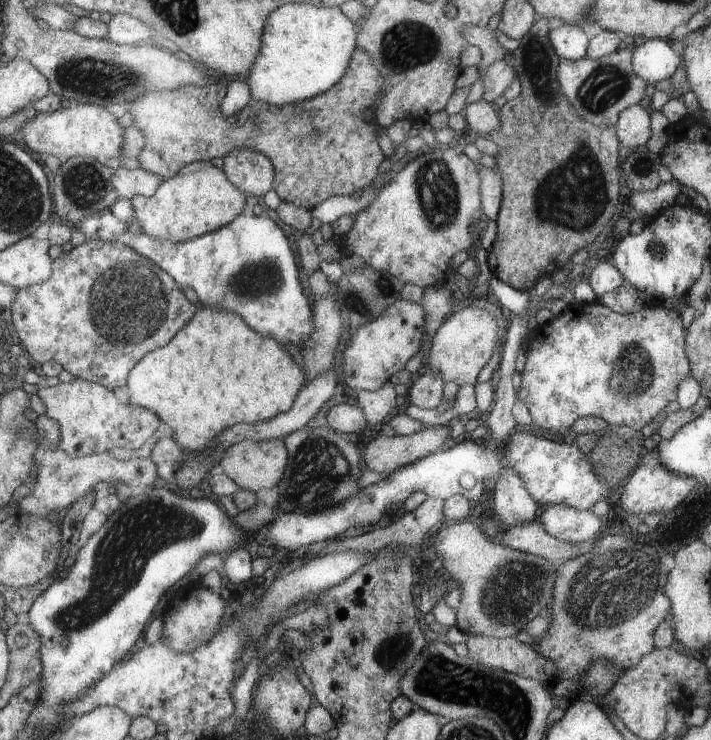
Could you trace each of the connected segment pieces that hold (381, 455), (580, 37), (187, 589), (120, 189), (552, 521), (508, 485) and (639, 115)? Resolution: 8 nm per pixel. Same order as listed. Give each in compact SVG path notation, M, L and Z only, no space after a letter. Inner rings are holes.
M449 424L437 425L410 435L378 436L364 446L361 460L365 469L390 473L437 451L449 429Z
M561 25L548 32L548 39L561 59L577 60L584 57L589 38L577 25Z
M189 581L185 587L181 587L176 593L166 600L166 605L162 608L162 629L161 639L176 653L191 653L216 634L217 626L223 618L223 608L225 602L205 590L202 584L195 585Z
M117 167L111 177L113 188L119 198L127 200L137 195L150 197L160 188L163 181L163 177L141 168L126 170Z
M555 503L547 505L540 517L543 530L550 537L574 545L591 540L601 521L589 509L580 511Z
M504 467L495 484L491 509L493 520L503 528L512 527L521 522L533 521L537 503L525 490L518 474L510 467Z
M638 103L631 105L619 113L614 127L618 142L623 148L643 146L650 137L650 114Z

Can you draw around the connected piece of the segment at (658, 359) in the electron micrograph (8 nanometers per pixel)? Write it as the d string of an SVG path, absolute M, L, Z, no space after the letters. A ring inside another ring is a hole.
M596 300L571 303L567 311L561 311L528 335L516 400L527 408L532 424L547 430L567 433L579 417L595 416L602 418L608 427L628 426L640 430L669 402L676 400L676 386L683 377L690 376L684 338L680 313L676 309L644 304L634 313L617 313Z

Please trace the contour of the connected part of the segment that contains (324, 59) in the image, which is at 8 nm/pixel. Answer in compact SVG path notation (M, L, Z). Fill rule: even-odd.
M287 3L273 11L262 30L258 56L247 76L250 98L291 105L325 93L344 76L355 50L355 32L339 7Z

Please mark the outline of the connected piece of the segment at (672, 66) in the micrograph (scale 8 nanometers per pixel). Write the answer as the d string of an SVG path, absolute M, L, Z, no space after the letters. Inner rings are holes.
M649 39L632 51L632 69L647 84L668 79L679 66L681 58L671 52L664 39Z

